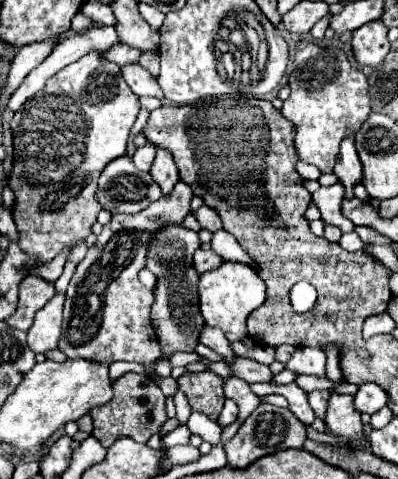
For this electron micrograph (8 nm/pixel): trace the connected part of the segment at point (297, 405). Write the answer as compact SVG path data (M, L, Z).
M295 382L288 385L272 385L272 383L262 383L262 385L252 385L256 395L270 395L270 393L282 393L289 403L289 409L304 424L311 424L314 421L314 413L306 399L306 391L300 389Z

